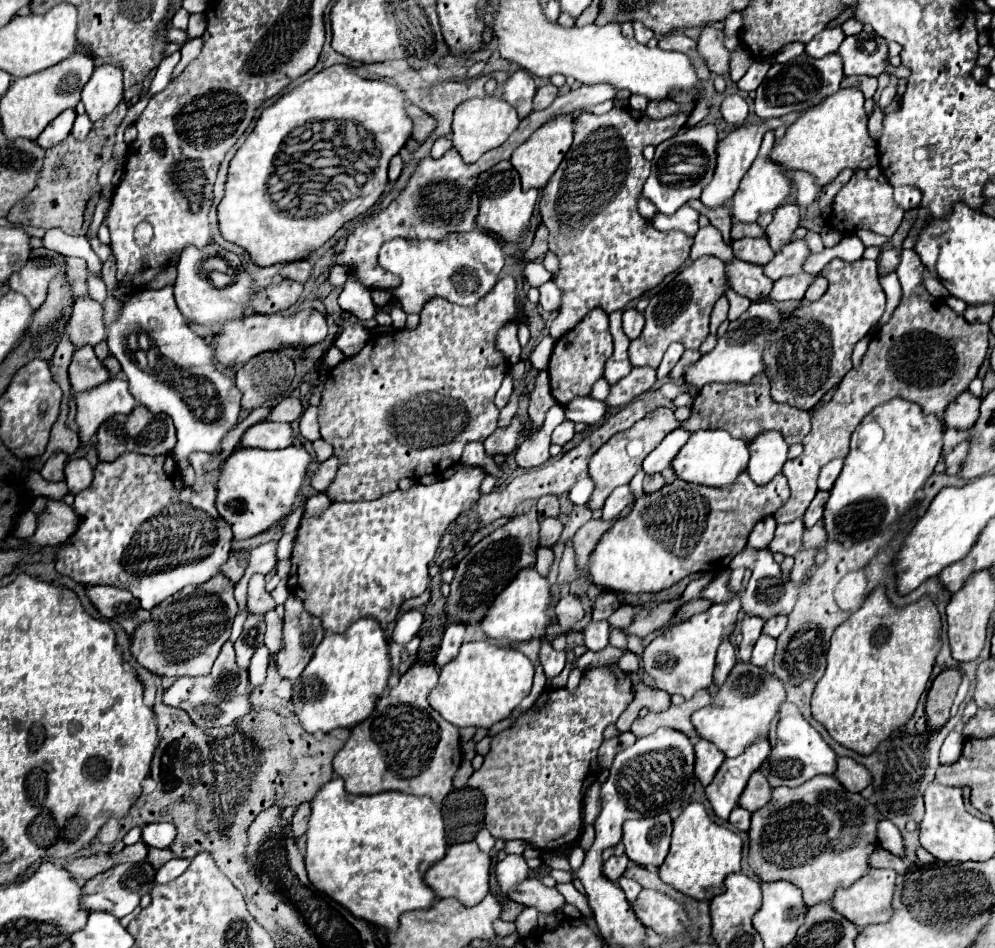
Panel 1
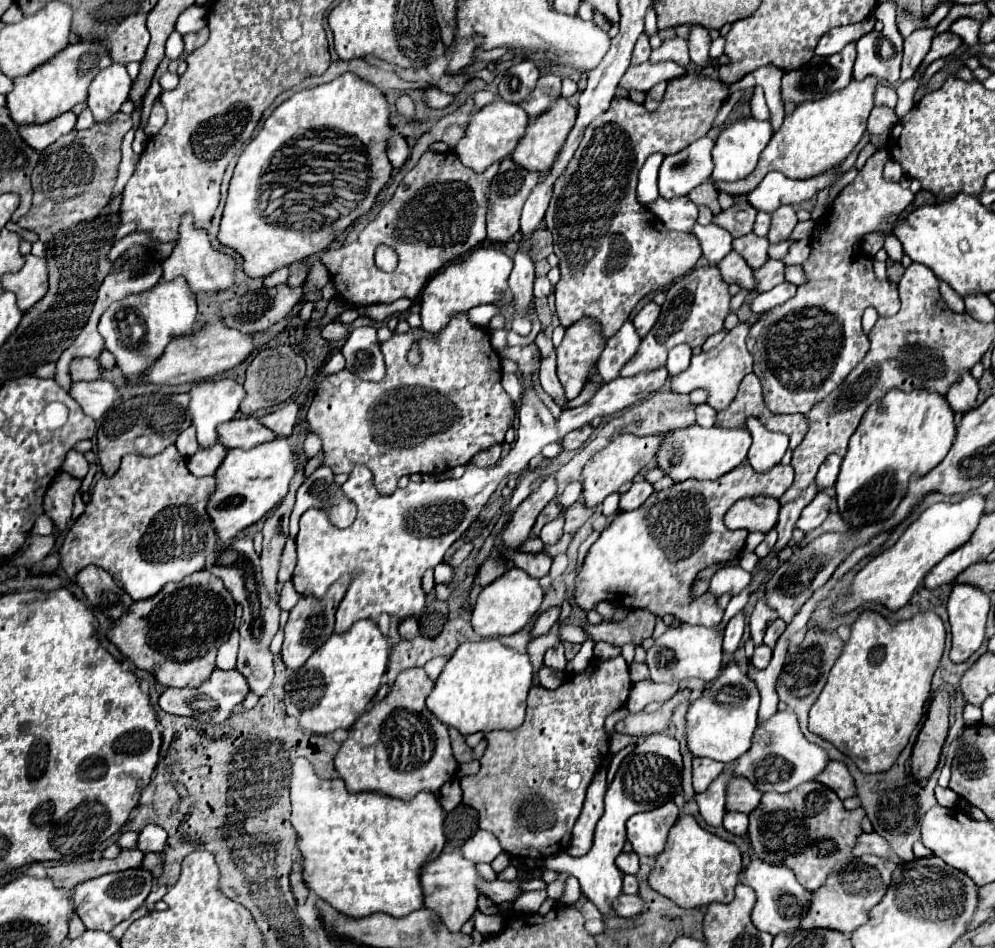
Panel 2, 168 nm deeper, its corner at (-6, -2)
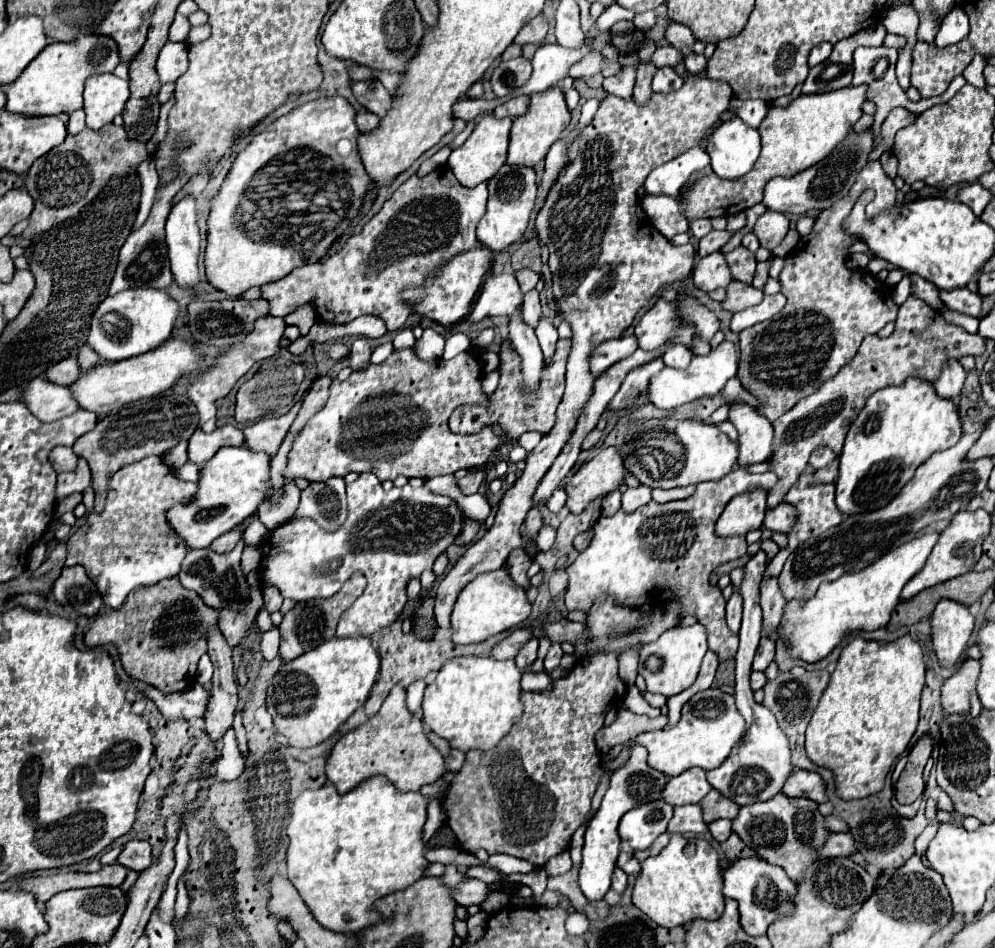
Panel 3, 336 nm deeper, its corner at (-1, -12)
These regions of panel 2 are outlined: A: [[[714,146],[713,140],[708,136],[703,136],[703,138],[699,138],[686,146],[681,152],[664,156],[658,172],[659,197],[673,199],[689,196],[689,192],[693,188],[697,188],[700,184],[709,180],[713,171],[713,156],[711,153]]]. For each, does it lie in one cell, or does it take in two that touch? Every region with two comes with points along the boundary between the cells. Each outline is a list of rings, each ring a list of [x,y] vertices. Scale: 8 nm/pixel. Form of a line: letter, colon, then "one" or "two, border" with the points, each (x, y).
A: one

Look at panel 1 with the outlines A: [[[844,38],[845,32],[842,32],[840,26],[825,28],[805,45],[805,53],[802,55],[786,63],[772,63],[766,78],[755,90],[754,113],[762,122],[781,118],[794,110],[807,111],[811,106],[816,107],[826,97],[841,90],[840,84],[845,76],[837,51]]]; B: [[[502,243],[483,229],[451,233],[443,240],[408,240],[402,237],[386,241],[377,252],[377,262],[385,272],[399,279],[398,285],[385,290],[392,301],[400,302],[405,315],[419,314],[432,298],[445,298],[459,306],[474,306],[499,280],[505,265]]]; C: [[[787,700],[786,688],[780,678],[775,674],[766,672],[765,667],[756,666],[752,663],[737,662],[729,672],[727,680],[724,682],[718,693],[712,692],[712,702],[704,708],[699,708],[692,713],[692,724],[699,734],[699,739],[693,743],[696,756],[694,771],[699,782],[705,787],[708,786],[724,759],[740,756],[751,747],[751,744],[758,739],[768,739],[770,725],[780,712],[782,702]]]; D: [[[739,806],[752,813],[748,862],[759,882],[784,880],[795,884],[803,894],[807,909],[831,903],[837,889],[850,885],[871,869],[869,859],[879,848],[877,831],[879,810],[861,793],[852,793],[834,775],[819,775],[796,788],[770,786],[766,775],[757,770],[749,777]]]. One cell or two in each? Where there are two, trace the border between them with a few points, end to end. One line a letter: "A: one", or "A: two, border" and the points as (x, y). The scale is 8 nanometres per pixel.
A: two, border (805, 53), (812, 57), (822, 57), (828, 53), (836, 53)
B: one
C: two, border (699, 739), (711, 741), (727, 757)
D: two, border (773, 789), (771, 799), (752, 813)

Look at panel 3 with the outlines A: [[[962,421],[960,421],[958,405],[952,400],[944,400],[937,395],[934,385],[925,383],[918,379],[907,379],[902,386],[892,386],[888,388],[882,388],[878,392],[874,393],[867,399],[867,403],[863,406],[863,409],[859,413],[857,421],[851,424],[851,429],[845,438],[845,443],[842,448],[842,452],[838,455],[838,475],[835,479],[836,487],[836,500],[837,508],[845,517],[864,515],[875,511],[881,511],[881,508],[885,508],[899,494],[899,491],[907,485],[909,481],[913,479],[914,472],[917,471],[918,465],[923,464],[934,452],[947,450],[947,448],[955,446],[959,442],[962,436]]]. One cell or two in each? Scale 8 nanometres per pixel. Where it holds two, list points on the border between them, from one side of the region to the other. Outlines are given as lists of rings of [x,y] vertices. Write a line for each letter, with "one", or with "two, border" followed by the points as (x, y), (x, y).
A: one

